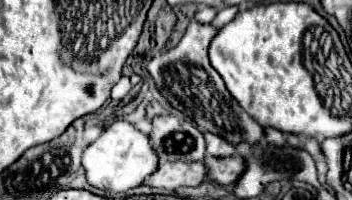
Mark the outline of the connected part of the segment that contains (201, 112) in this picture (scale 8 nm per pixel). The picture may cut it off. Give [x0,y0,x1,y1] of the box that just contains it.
[146,19,264,145]

